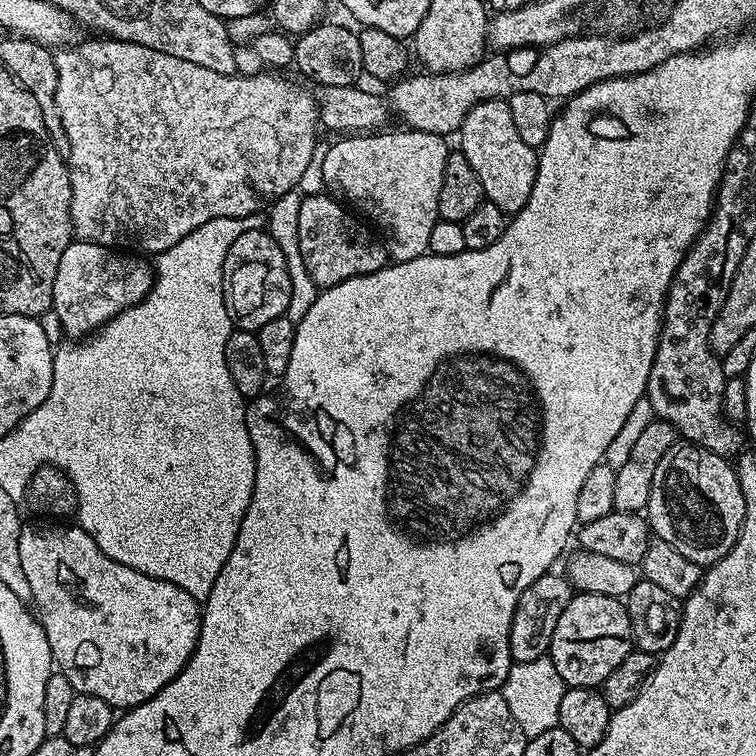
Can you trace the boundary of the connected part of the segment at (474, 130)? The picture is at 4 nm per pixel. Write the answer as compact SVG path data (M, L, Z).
M507 99L487 100L474 106L474 110L470 110L462 122L458 139L459 151L466 154L470 166L474 166L478 179L482 181L484 199L494 202L494 206L506 214L520 212L530 198L530 190L534 190L534 178L538 174L538 152L522 142L514 126Z

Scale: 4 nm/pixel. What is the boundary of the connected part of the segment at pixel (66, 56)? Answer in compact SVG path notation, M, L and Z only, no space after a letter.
M96 38L96 41L90 40L85 42L77 42L71 46L64 46L55 53L56 57L56 110L55 115L60 116L60 124L64 127L64 136L68 139L68 150L66 149L66 159L68 161L68 173L70 174L70 190L72 197L70 198L70 218L72 219L72 230L77 240L85 240L91 244L101 244L103 248L115 249L116 244L121 244L124 250L139 250L141 253L152 252L151 254L159 254L165 252L170 246L174 246L174 242L182 242L182 238L186 238L186 234L190 234L190 230L198 230L198 226L202 226L202 222L210 222L214 218L234 218L235 216L250 216L261 211L260 200L274 201L282 194L293 191L297 187L296 183L303 178L308 172L308 167L312 164L312 155L316 152L316 124L321 123L320 109L318 107L317 97L311 96L304 88L299 88L296 84L291 84L288 80L283 80L280 74L264 74L268 76L240 76L241 74L214 74L214 70L206 70L206 66L198 66L194 62L182 62L182 58L174 58L170 54L162 54L150 50L141 44L135 44L129 40L114 40L111 38Z

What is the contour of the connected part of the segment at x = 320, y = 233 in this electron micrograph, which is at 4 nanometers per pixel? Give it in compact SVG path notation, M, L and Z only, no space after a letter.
M305 195L298 213L298 246L302 246L302 262L306 262L306 270L310 270L310 278L314 278L317 289L346 282L346 278L374 274L374 270L387 266L390 257L383 239L335 195L323 195Z

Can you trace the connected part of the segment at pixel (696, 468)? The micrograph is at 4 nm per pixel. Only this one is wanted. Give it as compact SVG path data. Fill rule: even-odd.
M678 442L662 454L662 462L654 470L646 509L646 519L655 539L670 542L690 562L711 566L734 546L745 514L740 480L735 467L725 457L687 442Z

